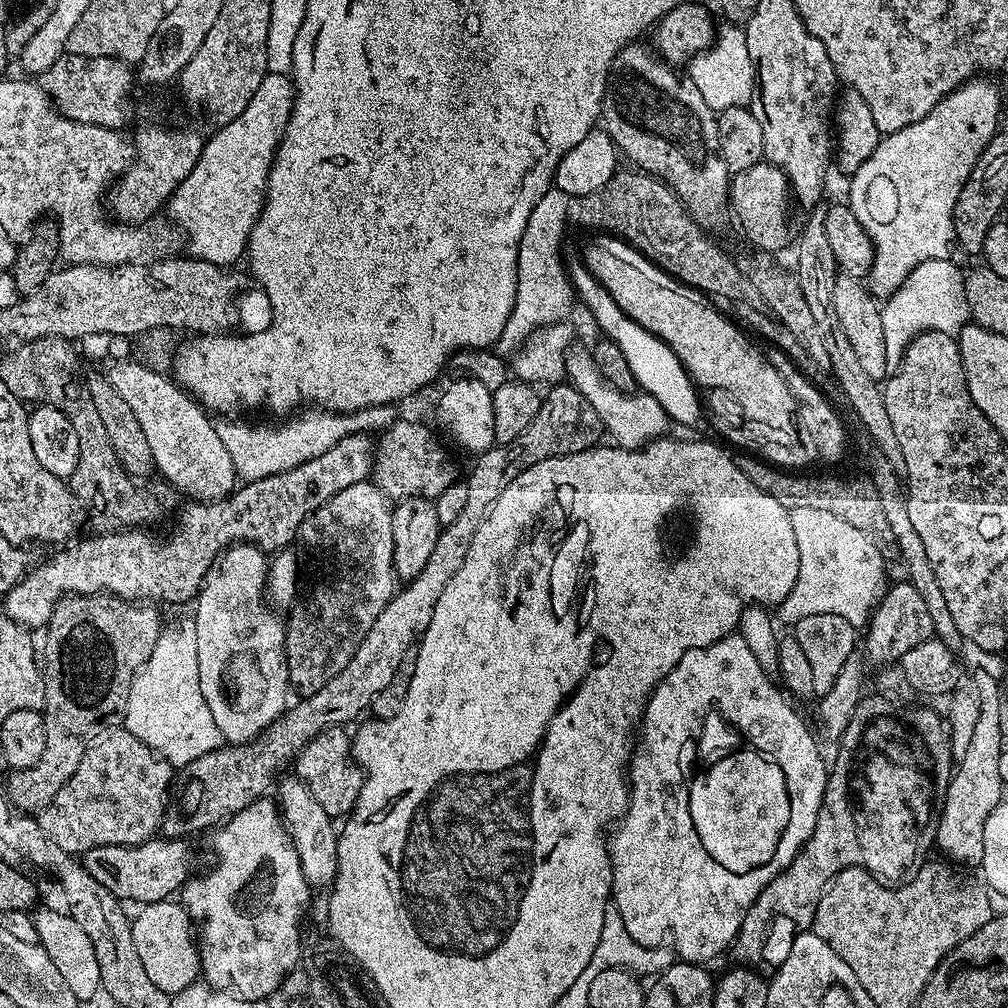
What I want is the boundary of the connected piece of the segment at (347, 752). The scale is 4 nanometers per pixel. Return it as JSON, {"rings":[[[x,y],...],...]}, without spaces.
{"rings":[[[337,726],[318,733],[294,760],[295,775],[304,781],[308,792],[330,818],[347,817],[360,793],[362,778],[352,758],[349,733],[343,731],[343,727]]]}

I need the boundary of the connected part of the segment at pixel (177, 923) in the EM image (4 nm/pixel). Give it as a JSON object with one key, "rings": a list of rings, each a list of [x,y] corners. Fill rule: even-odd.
{"rings":[[[161,902],[155,904],[145,903],[140,908],[140,917],[131,921],[132,941],[135,949],[139,952],[141,962],[144,968],[149,972],[151,982],[154,986],[160,987],[162,991],[169,994],[176,994],[185,988],[185,990],[193,987],[194,981],[198,976],[198,948],[194,943],[193,933],[190,931],[190,920],[184,917],[184,912],[178,905],[173,902]]]}

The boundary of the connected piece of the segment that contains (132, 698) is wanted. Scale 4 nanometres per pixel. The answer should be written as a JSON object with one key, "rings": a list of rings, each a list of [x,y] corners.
{"rings":[[[191,619],[165,623],[143,668],[136,673],[122,708],[123,727],[173,766],[183,766],[221,747],[222,737],[196,673],[196,625]]]}

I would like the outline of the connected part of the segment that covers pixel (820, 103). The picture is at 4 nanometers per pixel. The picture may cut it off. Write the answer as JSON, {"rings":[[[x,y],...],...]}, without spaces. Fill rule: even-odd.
{"rings":[[[827,56],[818,60],[814,76],[763,76],[758,81],[758,112],[764,126],[763,155],[784,169],[795,203],[807,206],[815,205],[821,199],[820,183],[824,180],[824,167],[828,164],[828,155],[834,152],[834,138],[826,138],[826,126],[830,123],[828,107],[832,104],[832,80],[832,63]]]}

